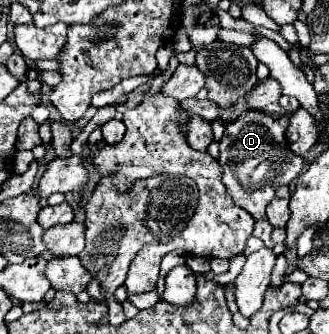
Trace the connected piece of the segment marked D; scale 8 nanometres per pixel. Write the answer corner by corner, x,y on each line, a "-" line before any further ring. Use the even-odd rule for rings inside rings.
247,111
241,119
225,127
225,135
219,143
221,157
219,163
223,167
223,183
233,197
233,201
251,213
255,219
255,231
253,235
259,237
265,247
273,247
271,241
271,223
265,217
265,205
275,197
275,189
279,185
291,183
301,171
303,171
303,159
289,151
285,141
285,129
289,119
271,119
265,113
259,111
-
261,163
269,163
267,171
261,175

